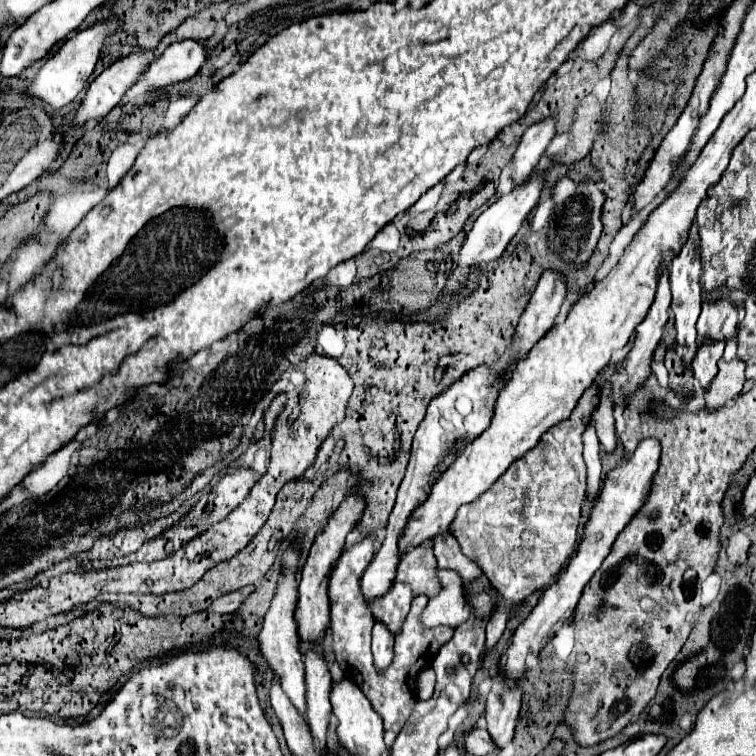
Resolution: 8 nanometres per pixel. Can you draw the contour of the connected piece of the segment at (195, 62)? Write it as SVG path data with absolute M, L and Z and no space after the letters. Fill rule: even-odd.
M186 39L180 43L172 43L160 57L156 57L148 65L140 79L148 81L152 91L160 91L168 85L194 77L202 63L206 63L204 43Z

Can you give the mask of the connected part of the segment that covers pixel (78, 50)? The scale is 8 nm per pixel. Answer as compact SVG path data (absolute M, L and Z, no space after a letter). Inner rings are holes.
M114 17L106 23L80 31L74 37L70 37L68 41L64 41L62 47L42 65L42 69L36 73L36 77L30 81L30 85L24 89L24 95L28 99L40 99L40 101L48 103L52 109L60 109L60 107L72 103L76 99L76 95L84 89L88 77L92 75L94 65L98 61L98 53L104 45L104 39L110 37L118 27L120 27L120 21Z

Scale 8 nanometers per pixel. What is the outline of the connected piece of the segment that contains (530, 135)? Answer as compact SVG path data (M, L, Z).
M548 117L524 131L520 145L512 157L512 173L510 173L512 187L520 187L522 183L526 183L528 175L534 171L550 139L554 137L554 127L556 127L556 119Z

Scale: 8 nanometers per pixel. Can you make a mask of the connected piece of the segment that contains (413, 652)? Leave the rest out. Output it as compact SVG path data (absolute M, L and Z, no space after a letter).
M370 535L356 543L354 547L346 549L342 557L338 559L338 565L334 567L330 575L330 621L332 621L332 637L334 637L334 653L340 669L344 675L360 685L360 689L366 693L366 697L372 701L374 709L382 715L384 719L384 729L390 729L394 733L400 733L406 719L410 717L414 703L416 703L416 677L420 669L430 665L434 661L434 655L438 649L452 639L454 629L452 627L434 627L434 629L424 629L418 621L420 611L426 607L428 597L418 595L412 599L412 607L408 617L404 619L404 625L400 633L396 635L396 645L394 645L394 659L386 671L376 671L374 661L372 661L372 651L370 651L370 633L372 633L372 617L370 609L366 607L366 601L360 591L360 579L362 571L370 565L370 559L374 557L376 551L376 535Z

